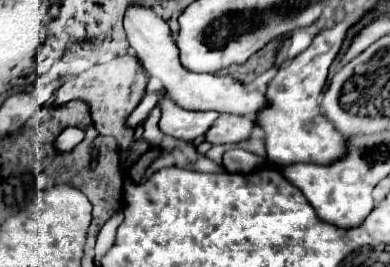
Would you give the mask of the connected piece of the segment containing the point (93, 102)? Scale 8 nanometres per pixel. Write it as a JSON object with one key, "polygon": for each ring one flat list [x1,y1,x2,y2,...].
{"polygon":[[116,57,110,63,102,63,102,65,94,65,88,71,80,73,78,77,74,77,72,81,64,83,58,91,56,91,56,99,54,99,54,107,68,103,70,99,80,99,84,103,88,103,90,107,90,115,92,115,92,123,96,127,96,131,100,135,112,135,120,149,130,149,130,157,126,161,126,165,122,167,122,173,126,175,126,171,138,161,138,157,142,153,148,151,148,145,144,139,134,141,134,131,126,127,126,117,136,109,136,105,140,103,140,97,146,93,146,85,148,79,144,77,140,63,136,61,136,57]]}

